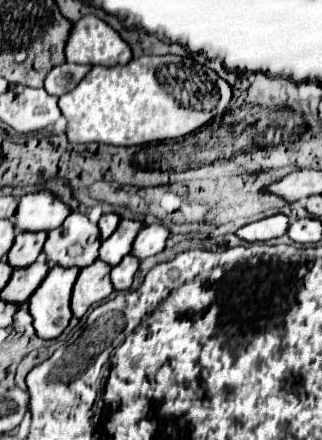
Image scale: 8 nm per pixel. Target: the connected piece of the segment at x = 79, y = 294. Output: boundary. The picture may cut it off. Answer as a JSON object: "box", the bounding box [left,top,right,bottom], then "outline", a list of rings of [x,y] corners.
{"box":[70,260,114,318],"outline":[[[96,260],[88,268],[80,270],[70,302],[72,314],[76,318],[82,318],[92,304],[106,300],[114,292],[110,282],[110,270],[112,268],[102,260]]]}

